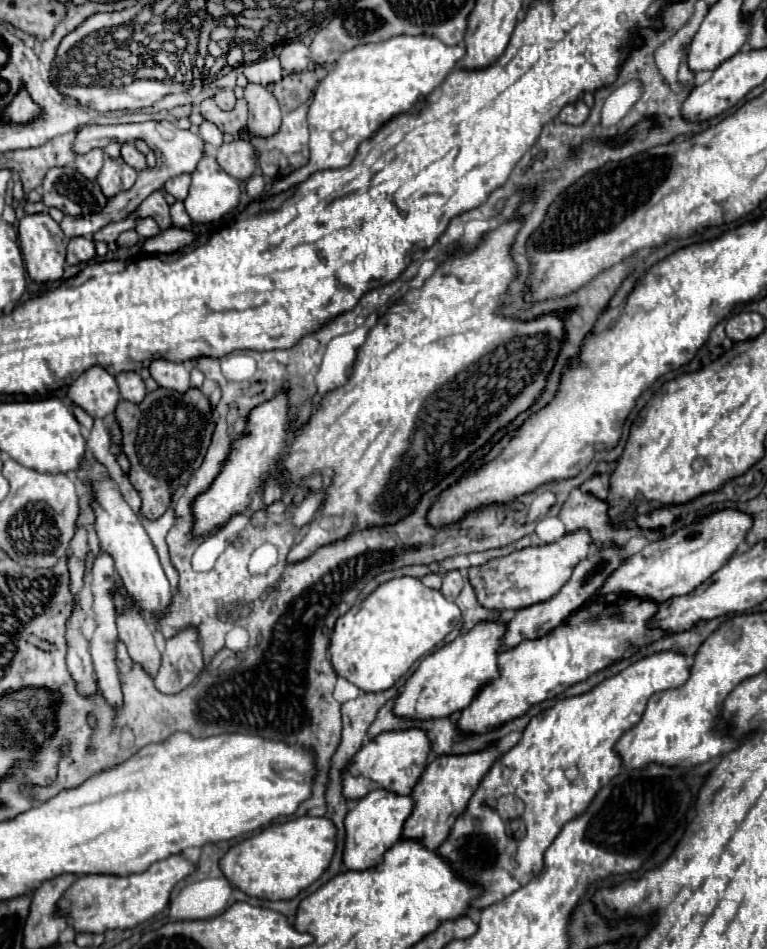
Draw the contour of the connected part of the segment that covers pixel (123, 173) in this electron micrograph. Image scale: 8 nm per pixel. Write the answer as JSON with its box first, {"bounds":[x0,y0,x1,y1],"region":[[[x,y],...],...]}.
{"bounds":[96,158,136,198],"region":[[[106,158],[104,168],[100,170],[96,181],[106,194],[106,198],[112,198],[118,192],[130,190],[136,182],[136,176],[136,170],[128,166],[122,158]]]}

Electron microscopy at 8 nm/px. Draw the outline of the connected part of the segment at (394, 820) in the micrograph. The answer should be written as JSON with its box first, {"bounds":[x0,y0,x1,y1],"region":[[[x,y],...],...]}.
{"bounds":[342,790,414,870],"region":[[[372,790],[356,802],[356,806],[346,814],[346,844],[342,852],[342,862],[348,870],[366,870],[382,862],[382,854],[400,840],[402,826],[414,808],[410,796],[398,796],[388,790]]]}

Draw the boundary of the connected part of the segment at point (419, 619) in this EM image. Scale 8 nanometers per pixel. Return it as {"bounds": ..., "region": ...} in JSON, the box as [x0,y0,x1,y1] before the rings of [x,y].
{"bounds":[330,576,460,692],"region":[[[412,576],[392,578],[364,598],[364,604],[338,618],[330,644],[332,666],[338,676],[356,684],[362,692],[388,690],[424,652],[432,652],[460,618],[460,608],[446,600],[440,590],[432,590]]]}

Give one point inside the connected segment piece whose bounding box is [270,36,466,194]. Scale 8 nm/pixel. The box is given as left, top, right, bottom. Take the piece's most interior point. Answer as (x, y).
(370, 84)

